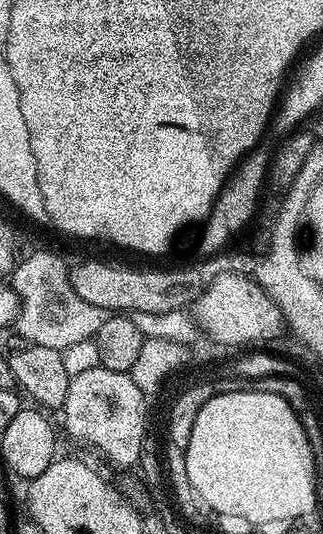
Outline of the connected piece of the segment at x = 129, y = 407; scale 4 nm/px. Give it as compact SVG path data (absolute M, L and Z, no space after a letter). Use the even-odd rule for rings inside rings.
M100 366L83 370L83 374L72 377L67 386L67 402L63 409L65 432L81 444L98 448L111 463L121 468L136 465L141 460L147 433L145 400L146 393L139 390L130 373Z

